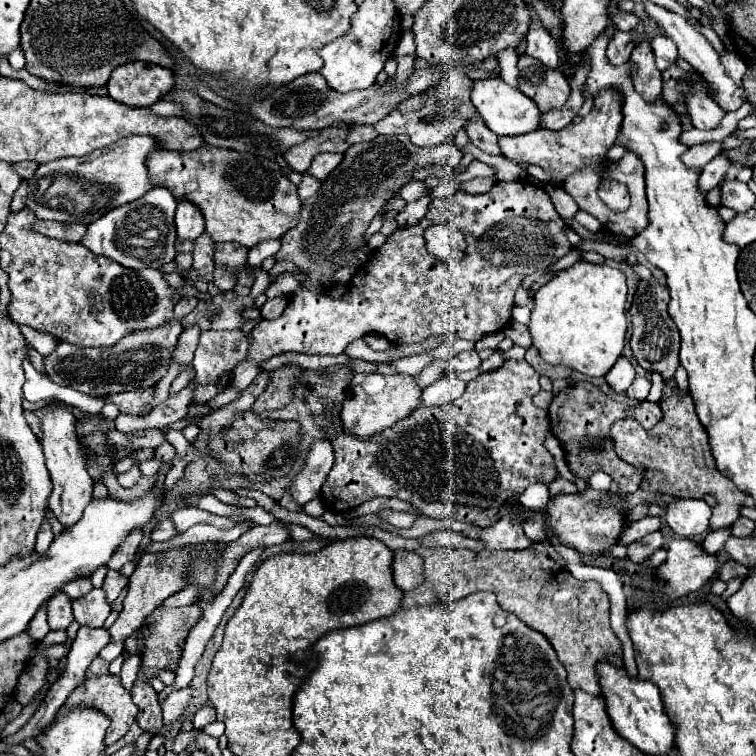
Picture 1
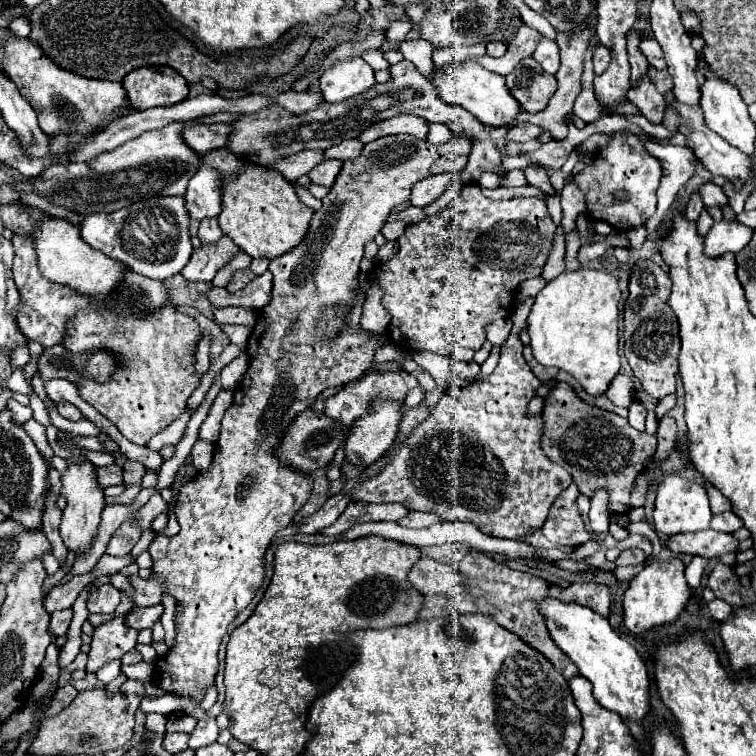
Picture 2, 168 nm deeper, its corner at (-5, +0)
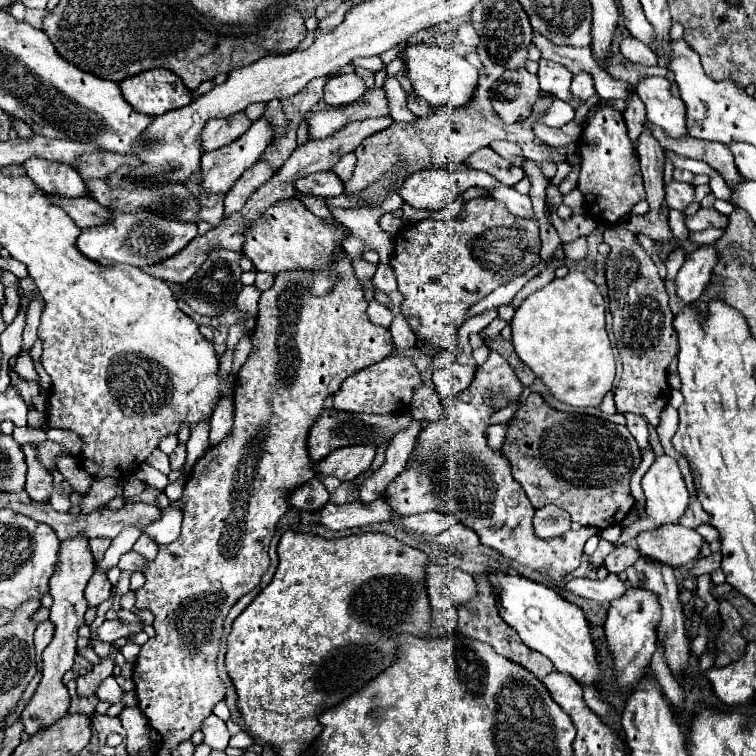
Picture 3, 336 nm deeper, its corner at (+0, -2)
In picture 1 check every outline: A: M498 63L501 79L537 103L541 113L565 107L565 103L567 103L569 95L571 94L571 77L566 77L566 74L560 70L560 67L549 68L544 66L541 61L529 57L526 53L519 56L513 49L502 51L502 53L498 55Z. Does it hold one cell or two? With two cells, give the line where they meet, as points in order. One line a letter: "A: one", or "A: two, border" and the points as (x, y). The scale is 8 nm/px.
A: two, border (520, 56), (516, 63), (518, 68), (518, 88)

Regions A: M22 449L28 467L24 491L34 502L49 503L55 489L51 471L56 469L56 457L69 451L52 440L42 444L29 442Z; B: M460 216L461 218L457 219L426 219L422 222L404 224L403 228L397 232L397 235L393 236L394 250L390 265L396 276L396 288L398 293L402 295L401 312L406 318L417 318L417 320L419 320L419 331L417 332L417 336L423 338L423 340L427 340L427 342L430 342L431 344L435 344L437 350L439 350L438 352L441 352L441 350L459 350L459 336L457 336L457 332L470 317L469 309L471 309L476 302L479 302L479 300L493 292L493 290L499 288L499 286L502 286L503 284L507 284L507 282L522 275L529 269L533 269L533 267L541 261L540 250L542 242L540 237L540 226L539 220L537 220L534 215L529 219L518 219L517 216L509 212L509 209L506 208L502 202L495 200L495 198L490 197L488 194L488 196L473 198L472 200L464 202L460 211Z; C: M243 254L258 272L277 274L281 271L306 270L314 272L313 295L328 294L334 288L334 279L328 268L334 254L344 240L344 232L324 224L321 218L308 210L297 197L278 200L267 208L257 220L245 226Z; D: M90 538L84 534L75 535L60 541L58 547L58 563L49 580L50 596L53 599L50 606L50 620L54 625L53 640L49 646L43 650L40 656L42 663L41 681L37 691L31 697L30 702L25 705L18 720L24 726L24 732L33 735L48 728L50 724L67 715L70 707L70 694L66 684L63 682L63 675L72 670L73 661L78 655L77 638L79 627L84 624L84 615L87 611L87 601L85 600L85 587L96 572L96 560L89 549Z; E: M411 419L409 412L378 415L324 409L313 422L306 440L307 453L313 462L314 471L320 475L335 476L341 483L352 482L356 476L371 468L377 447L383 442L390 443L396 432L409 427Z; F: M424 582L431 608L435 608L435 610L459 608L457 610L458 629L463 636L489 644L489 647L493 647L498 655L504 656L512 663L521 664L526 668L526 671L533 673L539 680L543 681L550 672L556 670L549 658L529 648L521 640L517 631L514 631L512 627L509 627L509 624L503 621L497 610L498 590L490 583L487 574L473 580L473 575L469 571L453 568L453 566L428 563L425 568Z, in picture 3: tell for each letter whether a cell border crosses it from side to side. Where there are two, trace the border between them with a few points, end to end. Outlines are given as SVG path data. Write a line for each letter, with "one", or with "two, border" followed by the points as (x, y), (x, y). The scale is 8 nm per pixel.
A: two, border (38, 444), (37, 458), (50, 471)
B: one
C: one
D: one
E: two, border (377, 446), (375, 444), (358, 443), (338, 447), (314, 465)
F: two, border (476, 579), (476, 593), (459, 608)

